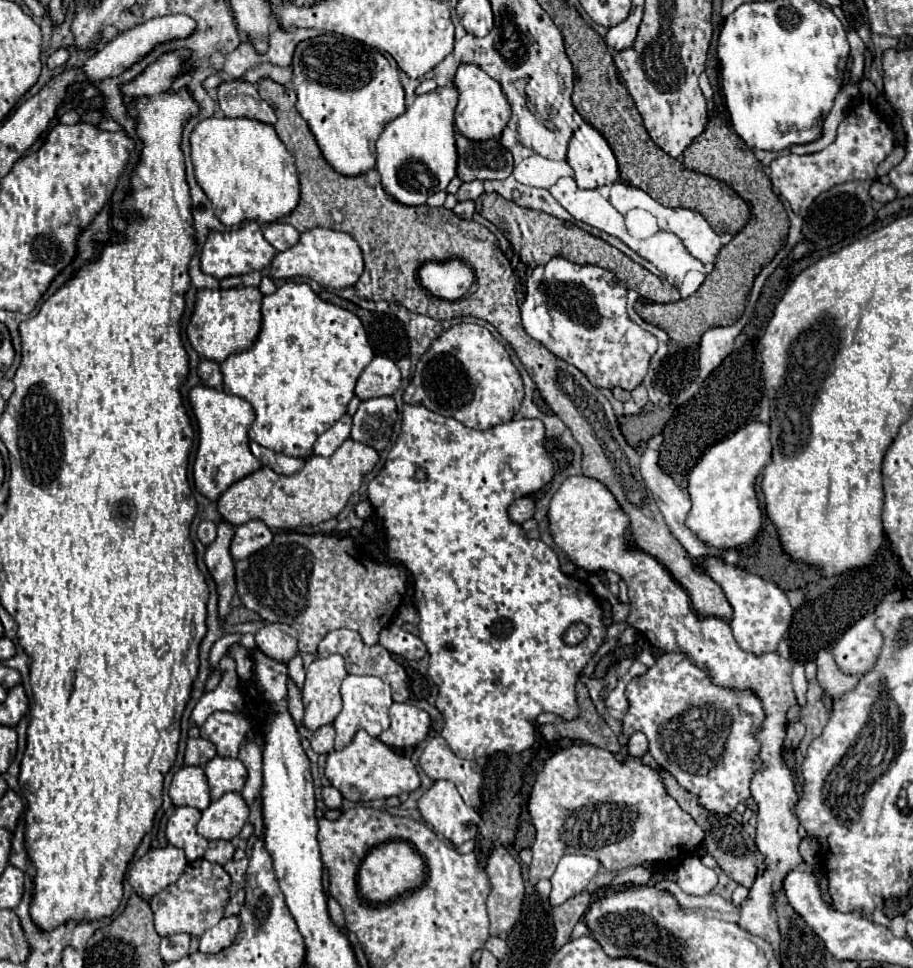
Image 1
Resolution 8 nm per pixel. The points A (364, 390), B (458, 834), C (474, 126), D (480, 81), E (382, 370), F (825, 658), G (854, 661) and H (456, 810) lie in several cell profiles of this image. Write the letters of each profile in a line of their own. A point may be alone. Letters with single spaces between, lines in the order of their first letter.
A E
B H
C D
F
G

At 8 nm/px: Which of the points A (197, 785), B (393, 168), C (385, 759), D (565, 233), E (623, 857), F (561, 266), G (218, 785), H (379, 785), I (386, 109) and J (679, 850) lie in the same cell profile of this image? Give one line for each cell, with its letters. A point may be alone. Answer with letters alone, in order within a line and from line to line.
A
B
C H
D
E J
F
G
I

